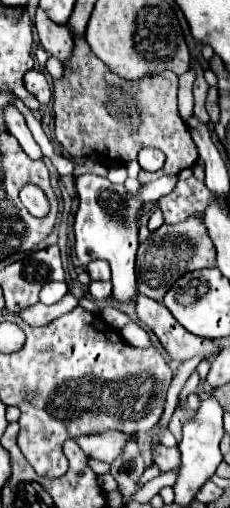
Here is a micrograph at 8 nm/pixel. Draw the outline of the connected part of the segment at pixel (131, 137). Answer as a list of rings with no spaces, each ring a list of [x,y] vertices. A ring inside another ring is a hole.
[[[74,36],[74,50],[72,56],[64,62],[64,76],[60,80],[52,82],[54,92],[54,134],[56,140],[64,146],[64,150],[72,158],[84,158],[88,152],[94,152],[102,158],[108,158],[110,162],[130,162],[136,160],[138,152],[142,148],[158,148],[164,152],[166,162],[158,172],[142,172],[140,182],[146,184],[150,180],[156,180],[164,174],[178,174],[184,168],[190,168],[196,164],[196,146],[192,144],[188,126],[178,114],[176,104],[176,90],[178,90],[178,76],[170,70],[164,70],[156,76],[144,76],[140,80],[124,80],[116,76],[96,54],[92,54],[88,42],[84,36]]]

